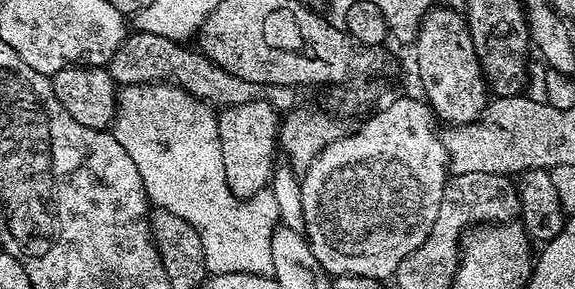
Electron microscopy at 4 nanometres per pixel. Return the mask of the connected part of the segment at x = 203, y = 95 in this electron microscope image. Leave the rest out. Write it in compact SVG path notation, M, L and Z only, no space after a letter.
M136 31L133 36L132 33L125 35L119 50L110 61L112 78L117 85L174 84L189 92L191 96L198 97L205 104L211 104L220 110L232 108L235 104L244 104L247 100L253 99L253 84L228 73L200 50L191 52L181 41L171 40L162 34Z

